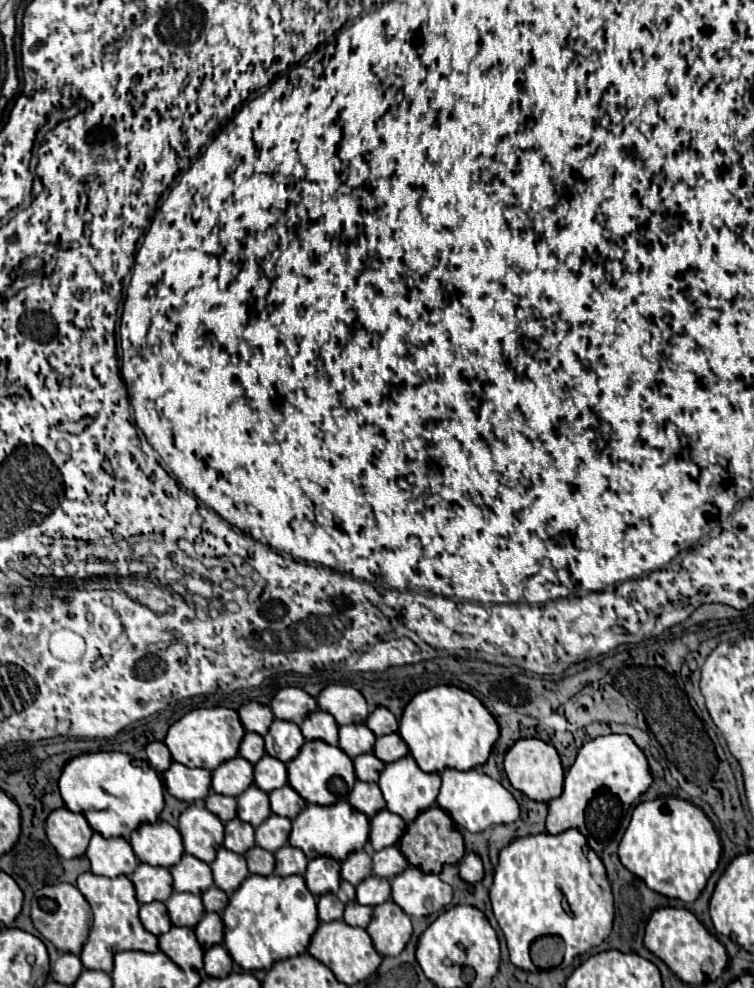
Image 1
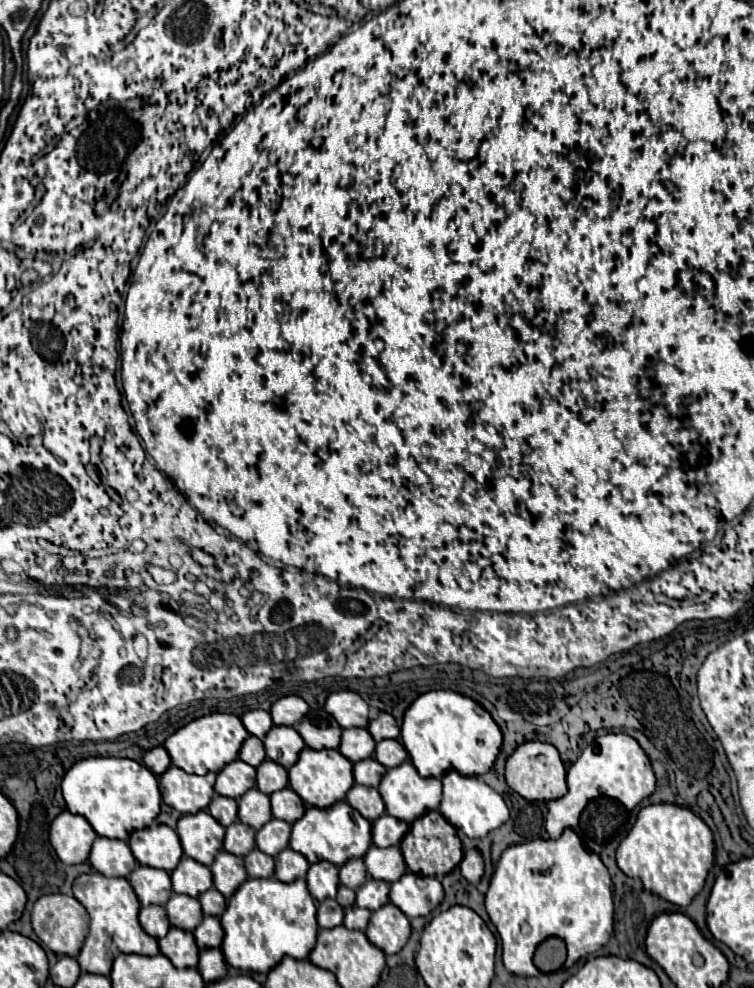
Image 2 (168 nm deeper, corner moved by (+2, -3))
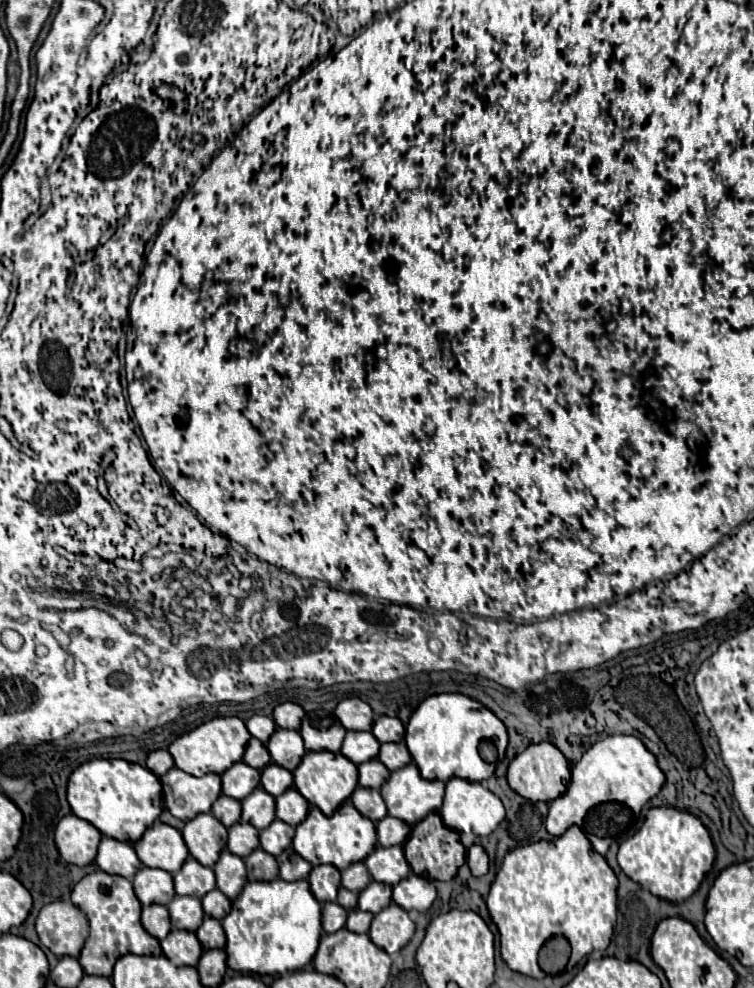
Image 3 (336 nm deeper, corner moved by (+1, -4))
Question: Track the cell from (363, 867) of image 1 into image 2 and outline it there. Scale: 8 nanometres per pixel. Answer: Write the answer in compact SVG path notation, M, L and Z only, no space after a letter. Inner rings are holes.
M361 858L349 860L345 866L339 868L339 878L341 878L343 886L347 886L351 890L357 890L367 880L367 872L365 872L363 860Z

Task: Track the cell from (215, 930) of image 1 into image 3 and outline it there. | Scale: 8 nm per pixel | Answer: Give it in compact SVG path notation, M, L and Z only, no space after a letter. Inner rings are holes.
M206 917L204 923L200 925L200 929L196 931L196 935L198 935L198 941L202 943L204 951L208 951L208 949L224 949L224 945L226 945L224 929L222 929L220 921L214 919L214 917Z

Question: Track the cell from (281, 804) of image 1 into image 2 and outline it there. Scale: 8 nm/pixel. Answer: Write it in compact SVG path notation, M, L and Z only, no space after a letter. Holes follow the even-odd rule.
M283 788L279 792L273 792L269 798L271 798L273 816L279 820L293 824L305 814L305 802L301 802L301 798L291 788Z

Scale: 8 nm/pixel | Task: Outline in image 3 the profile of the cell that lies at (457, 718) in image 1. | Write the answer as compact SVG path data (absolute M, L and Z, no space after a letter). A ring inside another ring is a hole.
M440 693L430 695L424 699L414 715L410 717L406 725L406 745L414 759L414 763L420 769L420 775L428 781L448 781L452 777L470 779L470 781L486 781L494 769L496 763L486 763L480 753L478 745L488 739L492 741L498 751L506 751L508 735L504 723L482 703L460 695L460 693Z

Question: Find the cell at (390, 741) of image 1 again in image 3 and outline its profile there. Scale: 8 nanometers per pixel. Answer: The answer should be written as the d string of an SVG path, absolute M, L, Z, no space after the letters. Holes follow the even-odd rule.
M384 743L380 747L380 753L378 753L378 759L390 769L390 771L396 771L404 765L408 765L412 761L410 757L410 751L404 743Z

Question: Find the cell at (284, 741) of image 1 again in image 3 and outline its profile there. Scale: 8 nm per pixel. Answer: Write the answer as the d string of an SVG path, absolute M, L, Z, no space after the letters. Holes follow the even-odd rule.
M280 727L274 731L274 735L270 737L266 747L270 751L272 761L288 771L294 771L294 767L298 767L298 763L302 761L304 753L306 753L298 731L286 731Z

